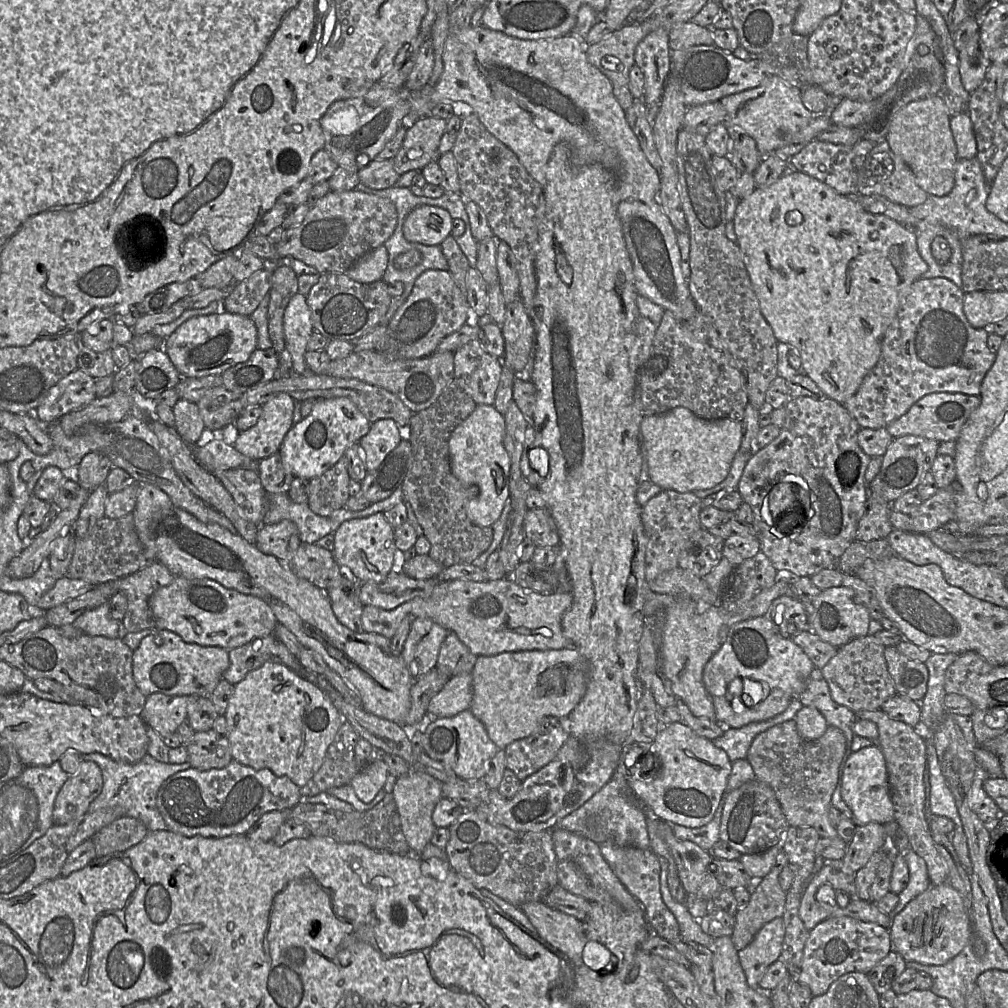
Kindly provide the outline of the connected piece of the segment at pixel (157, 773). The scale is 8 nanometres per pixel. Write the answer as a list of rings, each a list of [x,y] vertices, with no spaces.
[[[97,752],[83,754],[82,759],[98,764],[104,781],[100,795],[89,805],[88,813],[111,808],[120,811],[120,816],[140,820],[149,831],[168,830],[167,824],[157,807],[157,794],[166,779],[179,771],[192,767],[188,761],[182,764],[164,763],[147,753],[139,762],[129,764],[113,760]]]

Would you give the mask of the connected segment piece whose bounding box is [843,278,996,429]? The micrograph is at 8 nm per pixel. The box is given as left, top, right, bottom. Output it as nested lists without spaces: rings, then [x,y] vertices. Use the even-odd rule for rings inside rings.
[[[921,278],[911,285],[908,293],[900,303],[893,322],[883,336],[881,354],[877,364],[864,377],[857,392],[843,404],[845,409],[855,418],[861,427],[874,429],[885,428],[889,423],[904,415],[915,402],[927,394],[935,392],[957,392],[967,395],[980,395],[982,381],[996,359],[996,352],[987,343],[988,335],[992,332],[991,327],[975,328],[967,320],[963,310],[964,295],[964,291],[947,278]]]

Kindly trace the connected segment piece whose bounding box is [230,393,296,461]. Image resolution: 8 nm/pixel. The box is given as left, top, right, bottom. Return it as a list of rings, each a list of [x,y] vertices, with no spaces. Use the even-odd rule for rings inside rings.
[[[286,393],[273,397],[262,405],[258,422],[251,428],[234,434],[230,444],[253,461],[277,453],[292,427],[295,401]]]

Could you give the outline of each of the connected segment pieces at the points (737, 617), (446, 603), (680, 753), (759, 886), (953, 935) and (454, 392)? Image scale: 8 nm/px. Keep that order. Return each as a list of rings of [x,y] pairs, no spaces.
[[[777,580],[767,589],[761,589],[744,609],[728,611],[720,606],[710,606],[703,601],[677,604],[668,607],[662,613],[662,630],[660,645],[660,668],[670,680],[677,699],[684,701],[696,717],[707,717],[716,721],[715,709],[703,682],[703,670],[711,657],[719,650],[722,630],[752,618],[764,616],[771,603],[788,591],[790,581]]]
[[[507,576],[483,582],[454,579],[440,581],[429,597],[412,599],[393,610],[366,605],[362,623],[365,632],[392,639],[405,617],[429,618],[449,633],[455,633],[476,656],[491,656],[512,651],[573,648],[561,627],[562,617],[571,604],[570,592],[538,593],[521,587]]]
[[[682,721],[660,728],[652,753],[658,756],[658,760],[644,764],[642,777],[631,779],[629,786],[638,805],[671,825],[699,828],[709,823],[731,773],[732,762],[727,753],[712,741],[697,735]]]
[[[781,851],[771,871],[763,879],[752,884],[747,906],[735,913],[735,927],[731,939],[738,951],[747,947],[765,924],[782,918],[786,892],[779,884],[779,875],[786,866],[787,855]]]
[[[949,884],[931,886],[891,920],[888,929],[892,951],[906,962],[940,966],[971,944],[972,927],[965,901]]]
[[[457,379],[443,390],[428,408],[413,413],[406,435],[412,445],[413,464],[402,484],[404,502],[408,502],[423,529],[431,548],[429,556],[448,567],[472,564],[491,544],[493,528],[474,524],[467,515],[467,505],[478,494],[476,486],[464,486],[453,474],[450,464],[449,439],[452,432],[476,409],[477,404]]]

